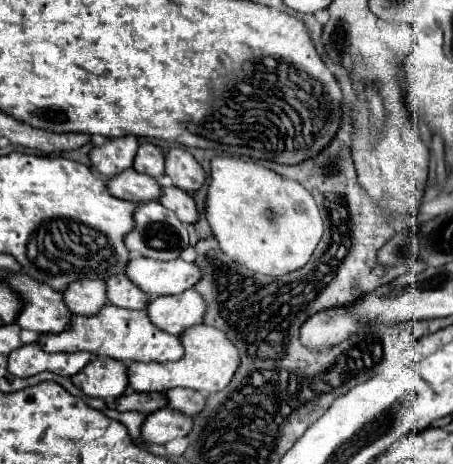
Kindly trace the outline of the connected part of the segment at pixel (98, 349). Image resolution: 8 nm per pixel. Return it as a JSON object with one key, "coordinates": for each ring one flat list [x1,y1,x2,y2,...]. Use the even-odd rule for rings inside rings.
{"coordinates":[[104,306,96,316,72,316,72,328,60,334,42,334,38,344,46,352,92,352,96,356,108,356,122,362,170,362,184,356,184,346,180,338,158,330,148,314,142,310,126,310,118,306]]}

